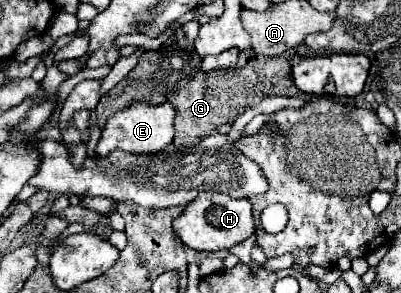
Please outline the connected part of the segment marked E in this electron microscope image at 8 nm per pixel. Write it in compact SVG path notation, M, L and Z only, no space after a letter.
M133 103L125 111L115 113L107 121L95 151L99 157L109 157L115 149L121 149L125 153L159 153L173 141L173 135L175 135L175 109L171 103L163 105Z

